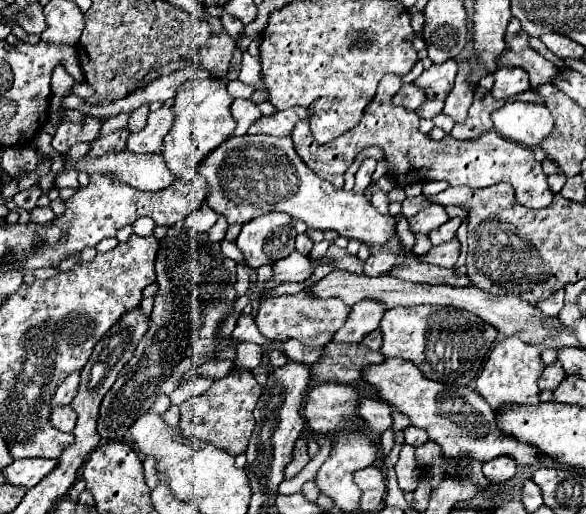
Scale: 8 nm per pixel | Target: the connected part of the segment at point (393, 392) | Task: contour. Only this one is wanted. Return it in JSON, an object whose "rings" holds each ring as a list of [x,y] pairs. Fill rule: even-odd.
{"rings":[[[386,357],[380,365],[370,365],[362,369],[362,379],[380,391],[380,399],[390,403],[400,413],[408,415],[412,425],[424,429],[430,441],[438,443],[446,457],[470,457],[480,461],[490,461],[500,455],[516,459],[518,465],[534,465],[538,459],[538,449],[516,441],[496,429],[496,419],[484,397],[480,397],[470,387],[456,387],[430,381],[422,371],[408,359]]]}

